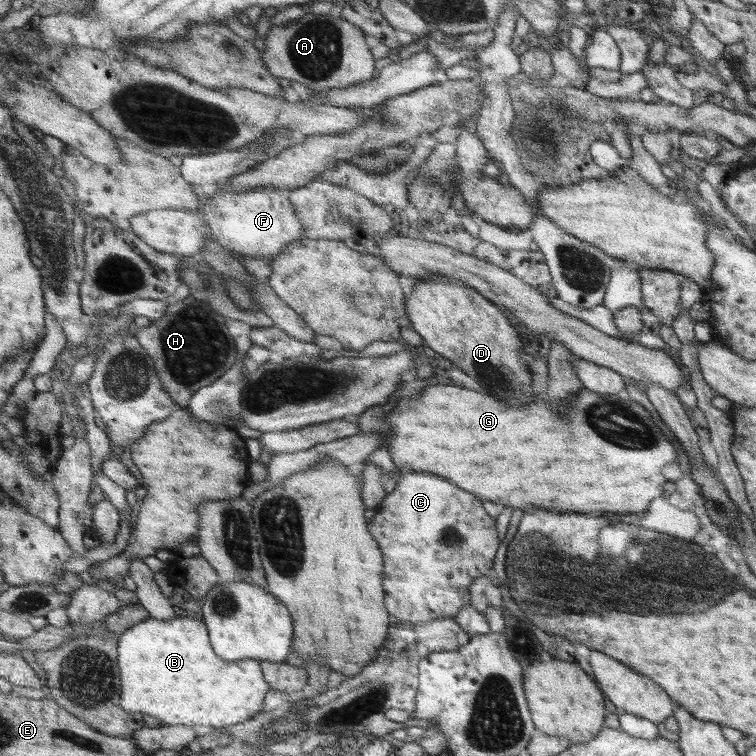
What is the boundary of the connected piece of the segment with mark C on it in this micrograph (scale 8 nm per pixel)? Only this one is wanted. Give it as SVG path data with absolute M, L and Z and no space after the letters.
M408 472L402 476L394 490L383 498L369 529L384 555L382 583L385 586L386 610L390 610L397 622L412 625L440 617L456 618L456 613L470 603L472 582L492 568L492 558L500 544L496 524L484 512L480 498L458 488L448 478L430 472Z

